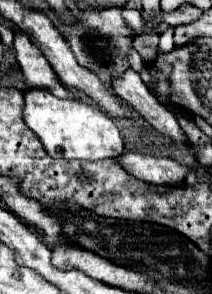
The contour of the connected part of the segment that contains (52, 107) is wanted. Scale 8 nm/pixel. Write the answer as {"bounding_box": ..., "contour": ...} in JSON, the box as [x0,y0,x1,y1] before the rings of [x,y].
{"bounding_box":[23,88,123,160],"contour":[[[43,88],[23,90],[23,102],[23,120],[37,134],[49,156],[63,160],[103,160],[123,154],[119,128],[99,108],[81,100],[61,100]]]}

